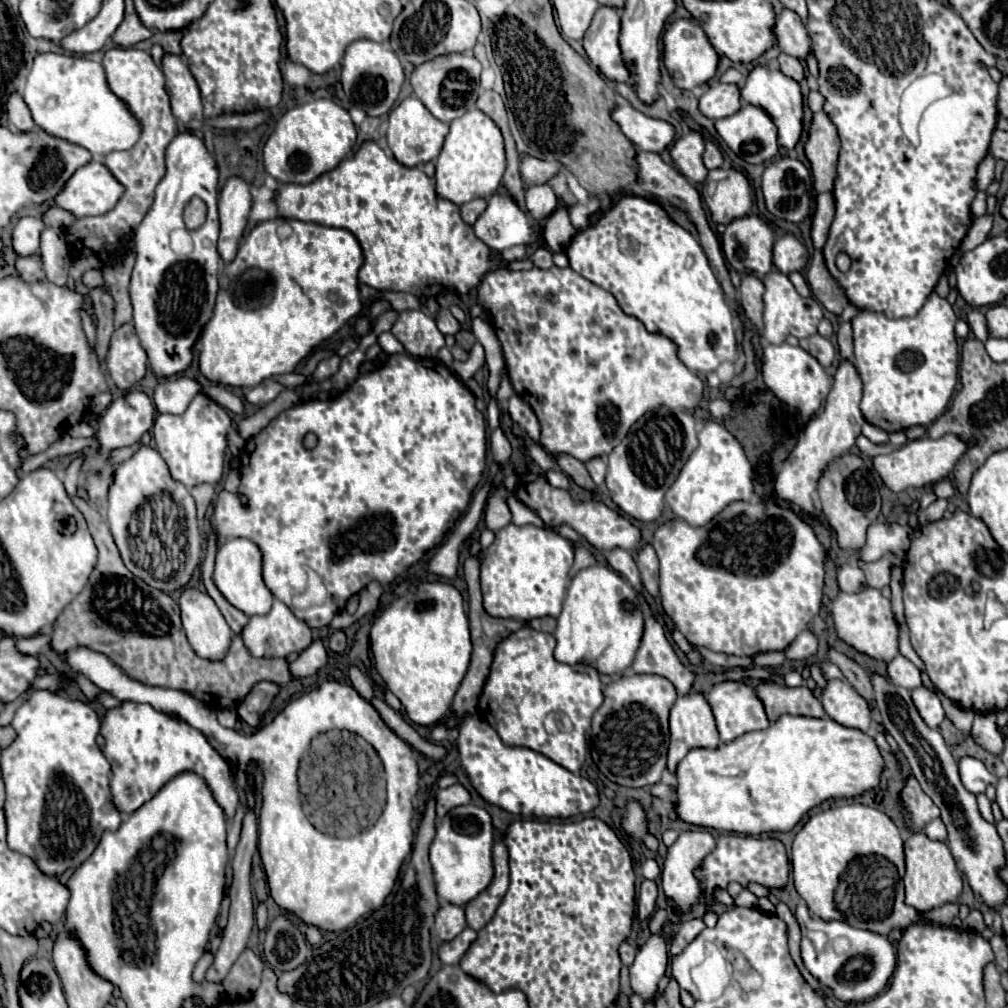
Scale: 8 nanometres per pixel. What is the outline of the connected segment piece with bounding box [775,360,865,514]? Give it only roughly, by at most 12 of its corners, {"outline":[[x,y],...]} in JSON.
{"outline":[[843,360],[825,404],[775,478],[777,496],[813,512],[831,460],[861,436],[863,384]]}

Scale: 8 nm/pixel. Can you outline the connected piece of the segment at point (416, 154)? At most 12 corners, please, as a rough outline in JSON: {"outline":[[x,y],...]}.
{"outline":[[417,100],[389,112],[387,144],[403,166],[437,158],[449,126]]}

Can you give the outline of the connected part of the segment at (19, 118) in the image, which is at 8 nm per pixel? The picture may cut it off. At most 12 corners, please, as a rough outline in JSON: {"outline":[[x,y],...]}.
{"outline":[[19,94],[9,96],[9,124],[33,132],[35,122]]}

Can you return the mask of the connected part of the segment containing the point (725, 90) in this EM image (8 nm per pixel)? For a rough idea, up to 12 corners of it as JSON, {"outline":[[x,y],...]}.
{"outline":[[713,84],[699,98],[711,120],[741,108],[737,84]]}

